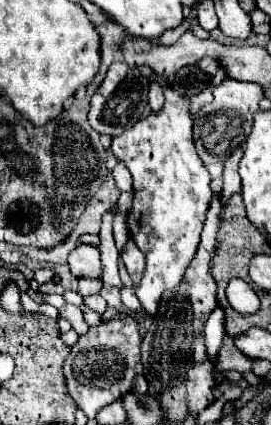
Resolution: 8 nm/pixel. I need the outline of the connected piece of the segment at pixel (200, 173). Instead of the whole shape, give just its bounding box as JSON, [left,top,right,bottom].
[110,87,212,315]

